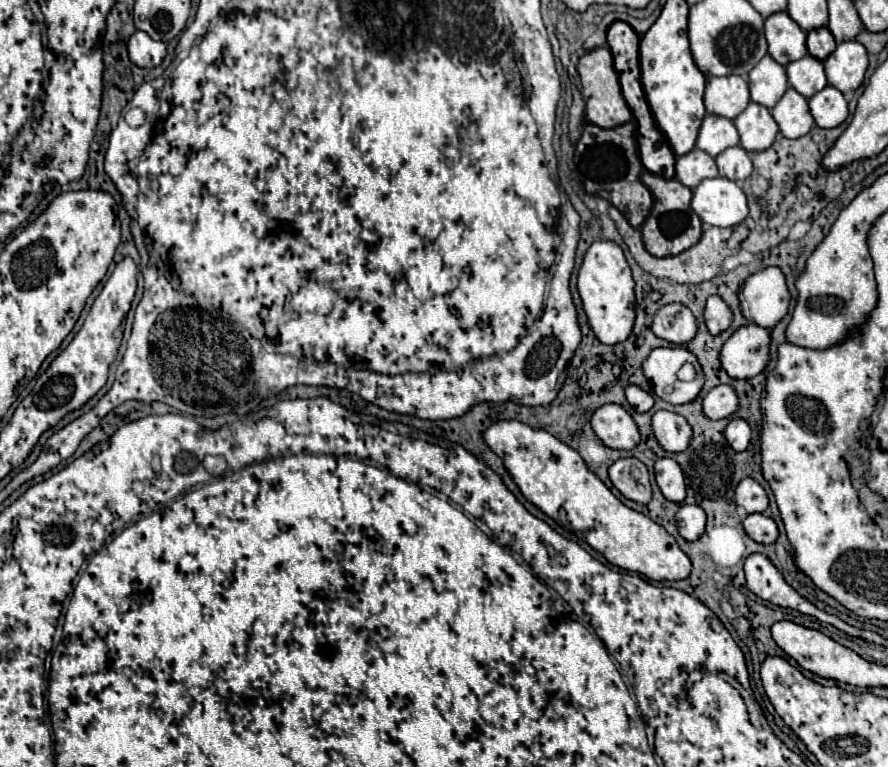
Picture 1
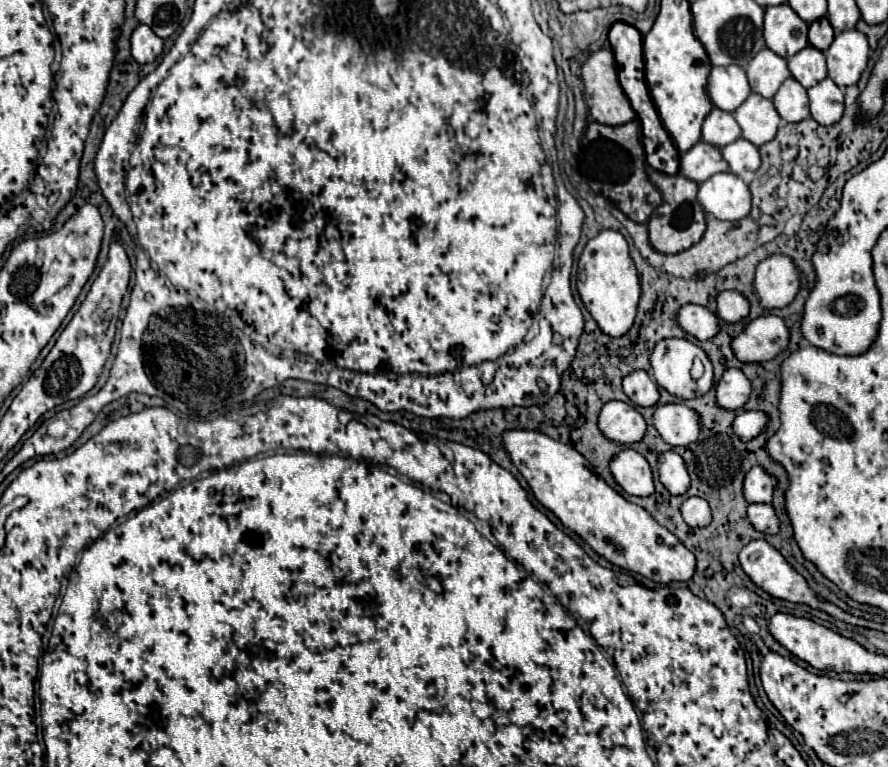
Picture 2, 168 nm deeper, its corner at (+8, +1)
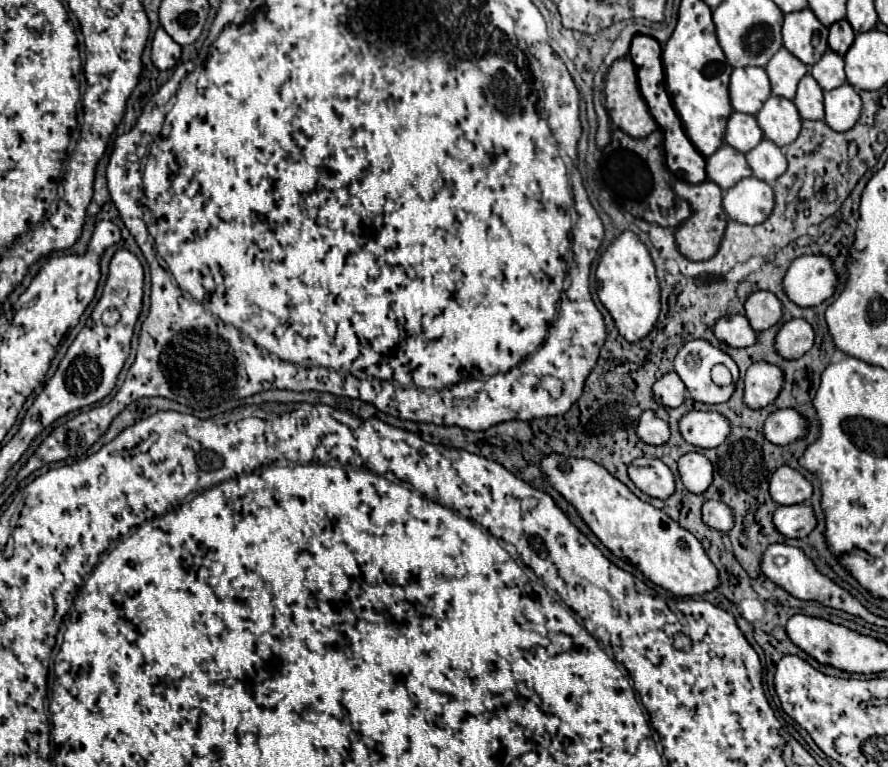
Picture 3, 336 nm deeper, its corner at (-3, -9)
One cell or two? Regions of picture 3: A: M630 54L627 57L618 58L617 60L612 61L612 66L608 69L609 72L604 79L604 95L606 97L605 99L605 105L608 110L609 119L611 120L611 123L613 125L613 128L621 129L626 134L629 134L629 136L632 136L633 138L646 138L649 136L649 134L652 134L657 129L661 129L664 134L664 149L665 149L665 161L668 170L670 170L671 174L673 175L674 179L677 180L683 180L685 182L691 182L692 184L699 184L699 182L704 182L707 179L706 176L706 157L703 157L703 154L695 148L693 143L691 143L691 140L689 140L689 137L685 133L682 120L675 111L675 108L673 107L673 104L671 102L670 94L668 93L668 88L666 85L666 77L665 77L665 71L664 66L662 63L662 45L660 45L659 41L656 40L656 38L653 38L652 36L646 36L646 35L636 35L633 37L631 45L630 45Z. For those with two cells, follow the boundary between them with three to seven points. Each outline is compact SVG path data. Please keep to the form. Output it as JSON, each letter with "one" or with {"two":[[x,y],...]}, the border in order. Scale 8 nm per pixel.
{"A":{"two":[[629,55],[635,66],[640,94],[659,127]]}}

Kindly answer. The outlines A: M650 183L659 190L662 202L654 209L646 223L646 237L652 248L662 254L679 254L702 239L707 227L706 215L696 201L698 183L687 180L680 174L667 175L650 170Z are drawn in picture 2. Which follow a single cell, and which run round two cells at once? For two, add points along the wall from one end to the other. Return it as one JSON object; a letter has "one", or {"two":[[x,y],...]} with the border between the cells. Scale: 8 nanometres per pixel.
{"A":"one"}

